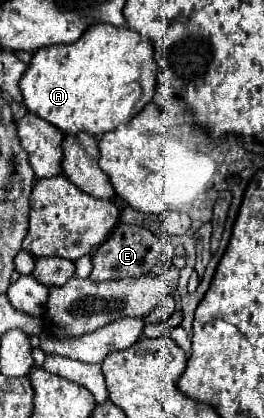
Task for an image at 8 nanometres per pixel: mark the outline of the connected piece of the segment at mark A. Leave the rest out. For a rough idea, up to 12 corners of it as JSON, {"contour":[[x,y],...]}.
{"contour":[[90,25],[36,51],[28,111],[102,135],[154,99],[150,41]]}

